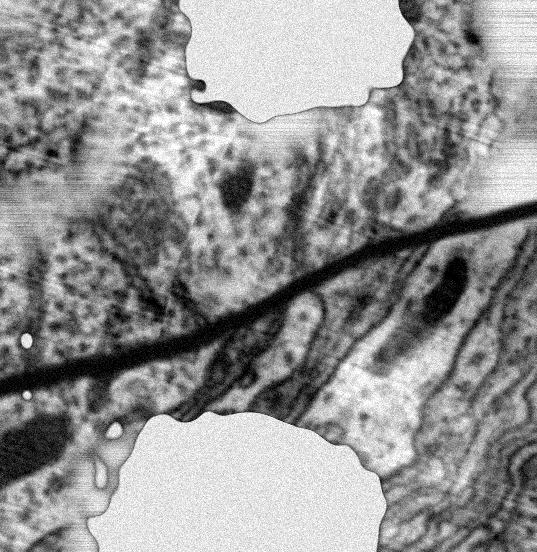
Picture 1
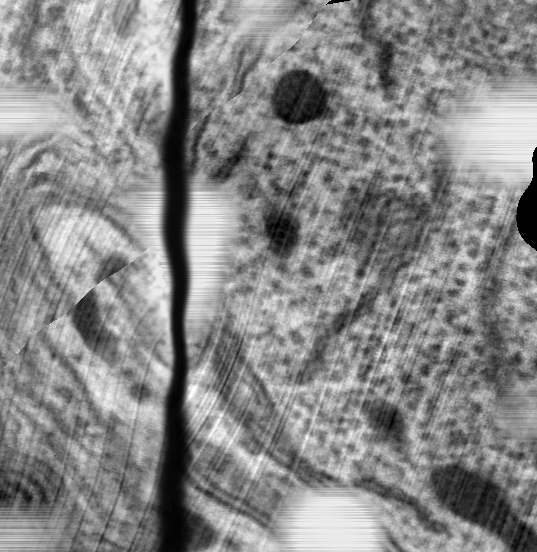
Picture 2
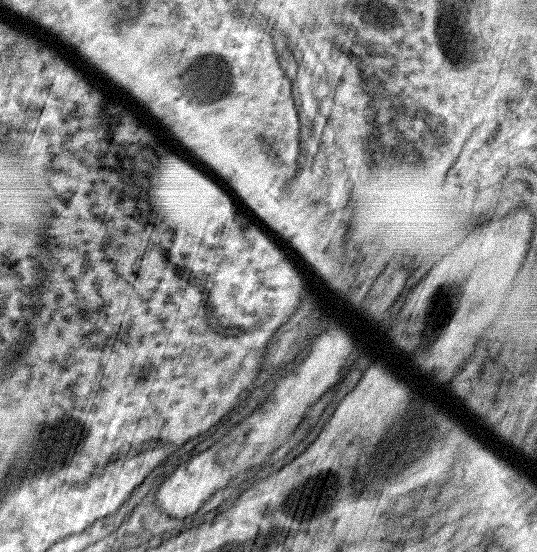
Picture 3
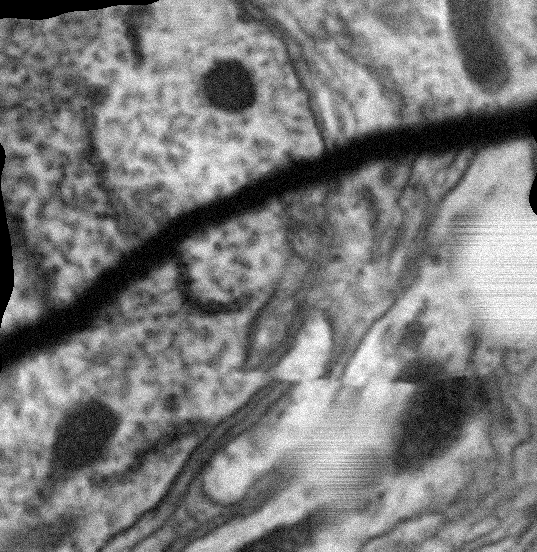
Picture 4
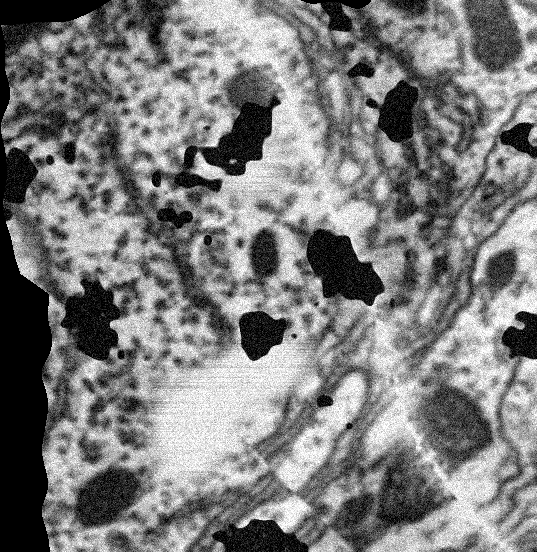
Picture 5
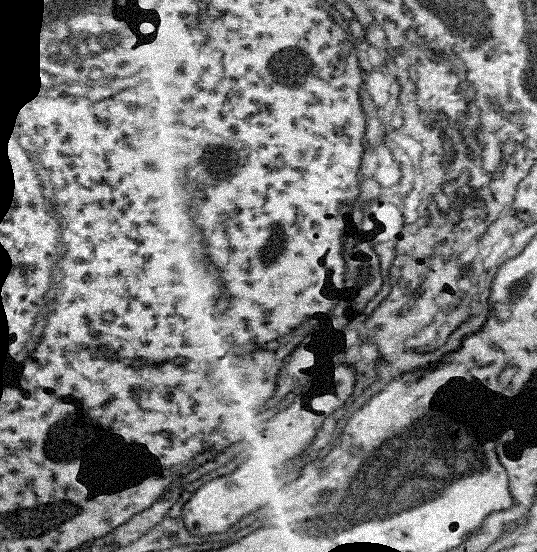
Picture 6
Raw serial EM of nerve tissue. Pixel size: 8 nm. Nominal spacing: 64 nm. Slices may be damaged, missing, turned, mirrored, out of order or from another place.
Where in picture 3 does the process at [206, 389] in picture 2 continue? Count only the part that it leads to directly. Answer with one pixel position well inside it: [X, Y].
[181, 496]

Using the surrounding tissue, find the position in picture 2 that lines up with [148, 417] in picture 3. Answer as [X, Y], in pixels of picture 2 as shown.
[375, 461]

